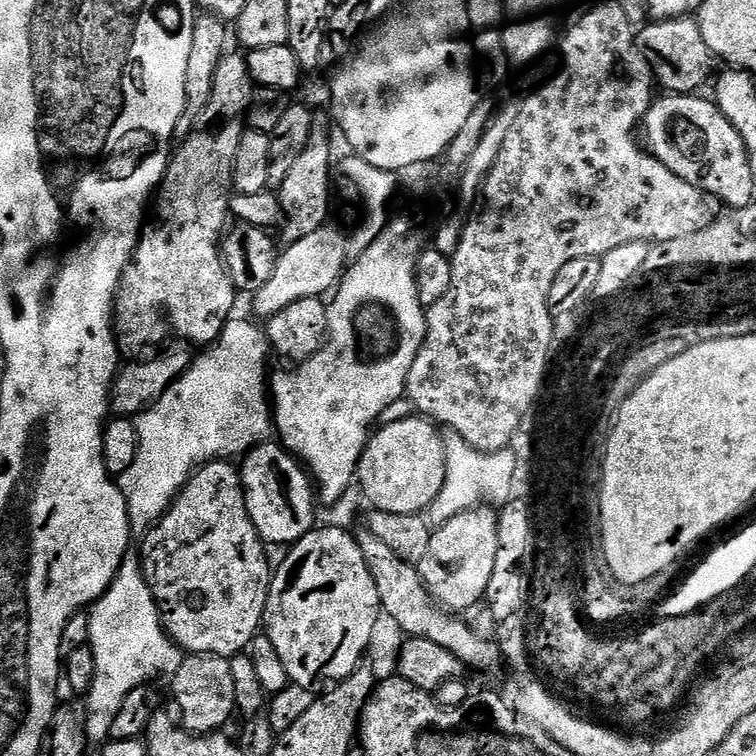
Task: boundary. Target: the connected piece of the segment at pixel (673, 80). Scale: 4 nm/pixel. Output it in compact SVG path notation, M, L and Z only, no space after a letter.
M692 20L681 22L652 22L649 28L642 32L642 48L648 57L648 65L652 68L652 75L655 83L664 87L663 91L677 96L696 94L701 91L700 87L708 80L708 75L712 72L714 57L712 51L702 42L699 23Z

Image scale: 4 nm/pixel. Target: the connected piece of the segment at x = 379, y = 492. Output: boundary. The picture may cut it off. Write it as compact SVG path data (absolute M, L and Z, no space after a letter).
M427 418L396 420L373 435L358 469L358 488L377 512L423 513L438 498L446 478L446 454L441 429Z

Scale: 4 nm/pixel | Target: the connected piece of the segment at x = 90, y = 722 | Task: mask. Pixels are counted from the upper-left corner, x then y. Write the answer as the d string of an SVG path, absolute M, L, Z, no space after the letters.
M139 555L124 557L114 582L91 605L88 617L90 638L87 647L92 649L96 677L86 693L88 712L83 713L84 733L93 745L100 746L109 739L110 726L126 694L145 687L155 676L171 678L178 666L182 666L186 653L172 641L160 621L160 611L148 583L144 581Z

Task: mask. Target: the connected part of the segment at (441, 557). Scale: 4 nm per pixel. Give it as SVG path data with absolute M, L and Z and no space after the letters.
M491 507L472 508L439 525L430 538L430 550L418 566L428 593L441 608L452 614L464 614L467 608L488 595L490 577L494 574L494 558L498 558L499 515Z

